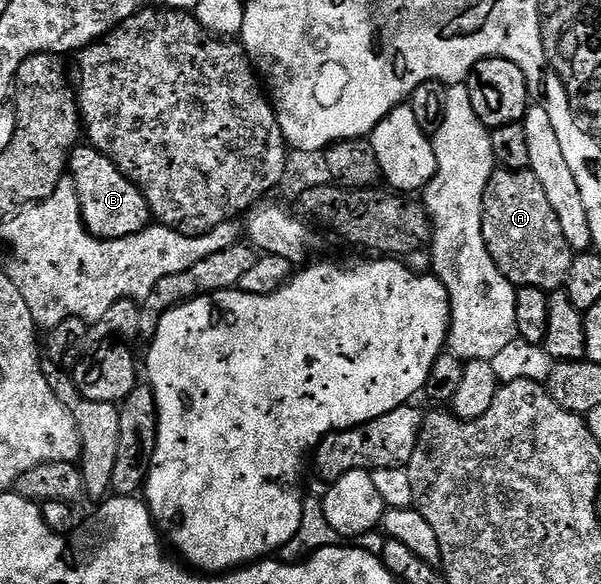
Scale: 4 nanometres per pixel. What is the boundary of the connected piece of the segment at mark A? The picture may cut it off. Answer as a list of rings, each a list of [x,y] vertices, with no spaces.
[[[494,169],[491,180],[487,180],[487,188],[483,192],[483,240],[487,244],[487,252],[491,260],[503,272],[503,276],[513,286],[539,288],[546,292],[560,290],[567,280],[567,272],[571,272],[574,251],[567,244],[567,236],[563,236],[563,227],[559,225],[559,216],[555,216],[555,208],[551,208],[551,200],[547,200],[547,192],[543,192],[543,184],[535,180],[533,171]]]

